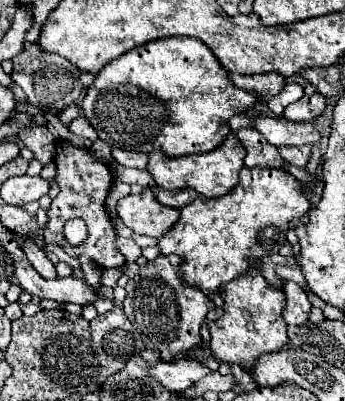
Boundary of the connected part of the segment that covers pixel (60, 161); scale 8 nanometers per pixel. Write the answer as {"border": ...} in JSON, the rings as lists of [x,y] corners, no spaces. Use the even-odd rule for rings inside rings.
{"border":[[[68,141],[58,143],[54,161],[56,161],[56,171],[58,171],[56,181],[60,185],[60,193],[58,193],[58,197],[52,199],[52,205],[48,209],[48,223],[44,227],[44,243],[46,245],[56,243],[72,257],[88,255],[102,269],[124,267],[126,259],[116,247],[116,233],[114,233],[114,227],[112,227],[108,211],[106,211],[106,197],[108,197],[108,191],[114,181],[110,167],[106,163],[102,163],[100,159],[92,157],[92,153],[88,149],[74,147]],[[72,217],[80,217],[88,225],[88,239],[80,247],[70,247],[62,235],[64,223]]]}

